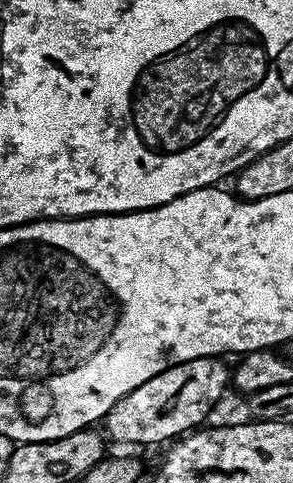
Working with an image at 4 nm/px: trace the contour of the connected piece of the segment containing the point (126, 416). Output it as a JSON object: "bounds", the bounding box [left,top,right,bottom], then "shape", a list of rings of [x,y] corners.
{"bounds":[105,358,229,446],"shape":[[[219,358],[185,360],[185,364],[177,364],[161,372],[153,376],[153,380],[145,380],[141,388],[133,388],[129,396],[113,404],[105,419],[106,437],[112,443],[132,442],[135,446],[151,446],[154,442],[170,443],[202,427],[209,408],[229,390],[229,366],[223,362],[226,361]]]}

